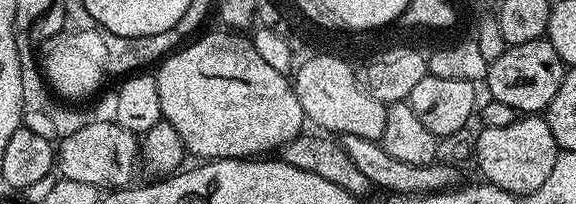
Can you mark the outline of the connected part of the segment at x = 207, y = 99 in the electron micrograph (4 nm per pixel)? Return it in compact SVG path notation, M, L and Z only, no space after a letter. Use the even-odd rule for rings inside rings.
M224 32L185 43L179 50L163 57L156 69L161 68L154 72L158 82L158 99L162 102L162 119L170 122L174 130L178 130L178 138L182 138L185 153L192 155L193 152L194 155L201 156L199 159L204 162L242 160L275 153L286 142L301 135L303 128L300 127L306 124L293 81L285 73L268 65L259 56L251 39L243 40L240 37L243 35Z

